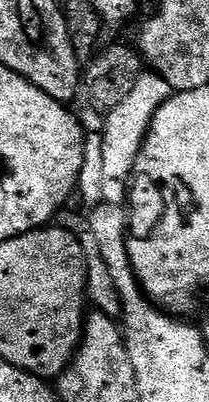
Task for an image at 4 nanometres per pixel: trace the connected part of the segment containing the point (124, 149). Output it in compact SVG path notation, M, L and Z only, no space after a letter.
M147 70L144 71L143 75L139 76L137 78L137 86L133 86L133 90L130 94L126 96L121 102L117 102L117 106L113 106L110 110L110 112L106 113L105 119L107 120L103 124L103 149L99 152L99 176L101 179L103 179L103 185L100 186L99 192L101 195L102 203L104 204L118 204L122 205L124 201L128 199L129 196L129 188L128 188L128 181L130 181L134 171L135 171L135 159L137 158L137 154L141 150L141 146L143 145L143 139L147 136L147 131L149 130L149 126L153 122L153 118L157 114L157 110L161 110L161 106L163 103L165 103L166 100L168 100L169 97L171 97L173 94L173 90L169 86L169 82L165 82L165 78L161 78L158 74L158 72L154 70Z

